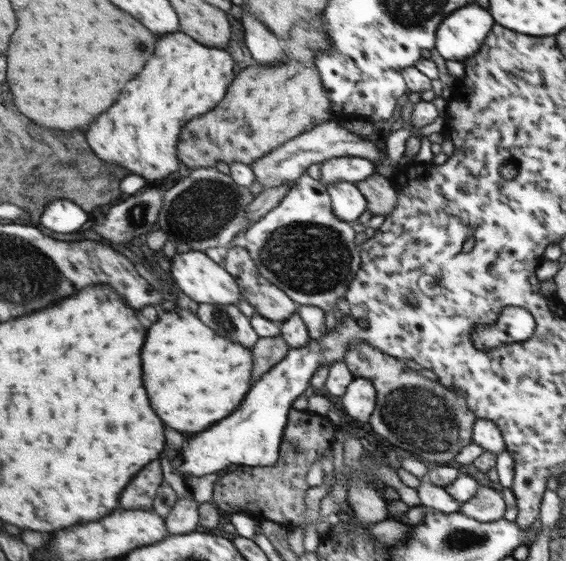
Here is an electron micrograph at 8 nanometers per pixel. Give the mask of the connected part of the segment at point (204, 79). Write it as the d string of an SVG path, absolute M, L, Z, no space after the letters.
M181 30L159 37L155 59L127 83L127 91L107 115L99 115L87 137L95 153L109 161L127 167L127 171L151 181L175 171L175 145L179 127L203 115L221 101L233 79L233 58L222 48L205 47Z

